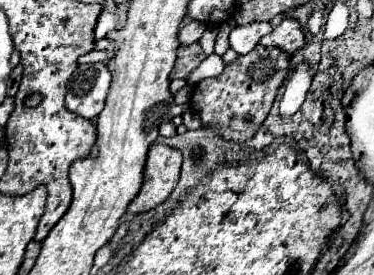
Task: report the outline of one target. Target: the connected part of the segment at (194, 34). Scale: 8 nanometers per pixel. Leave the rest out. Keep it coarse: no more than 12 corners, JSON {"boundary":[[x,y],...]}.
{"boundary":[[191,21],[180,29],[181,45],[199,41],[205,25]]}

